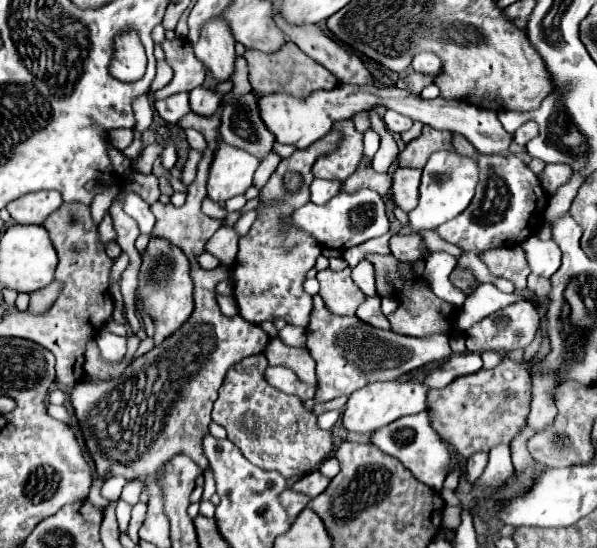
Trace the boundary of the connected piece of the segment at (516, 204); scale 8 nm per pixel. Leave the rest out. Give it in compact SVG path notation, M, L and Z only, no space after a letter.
M476 155L480 165L480 181L476 187L474 201L454 219L442 223L438 227L438 235L464 249L460 257L462 269L474 273L474 279L482 283L492 283L504 293L514 293L514 285L508 279L494 279L486 265L478 259L480 251L496 249L496 247L514 247L526 237L538 231L538 225L544 217L544 209L548 205L548 197L540 185L540 179L514 155Z

